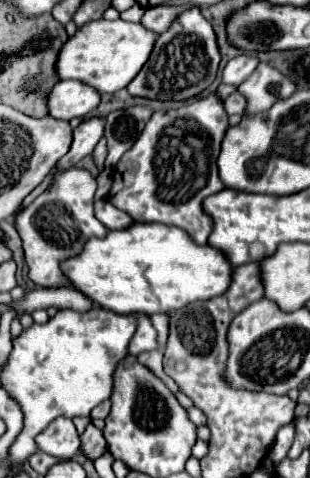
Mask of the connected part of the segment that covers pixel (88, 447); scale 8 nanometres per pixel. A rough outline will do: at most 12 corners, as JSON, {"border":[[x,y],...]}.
{"border":[[88,426],[80,434],[80,452],[96,460],[106,452],[102,430]]}

